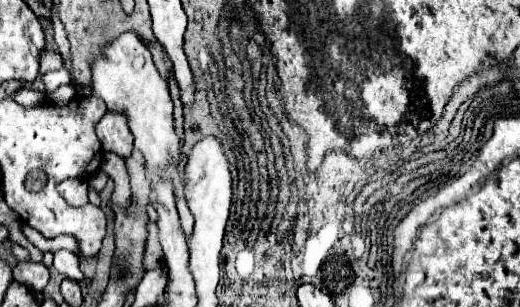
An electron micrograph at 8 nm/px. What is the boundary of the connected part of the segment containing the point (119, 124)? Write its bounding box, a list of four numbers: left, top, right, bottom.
[96,111,132,157]

